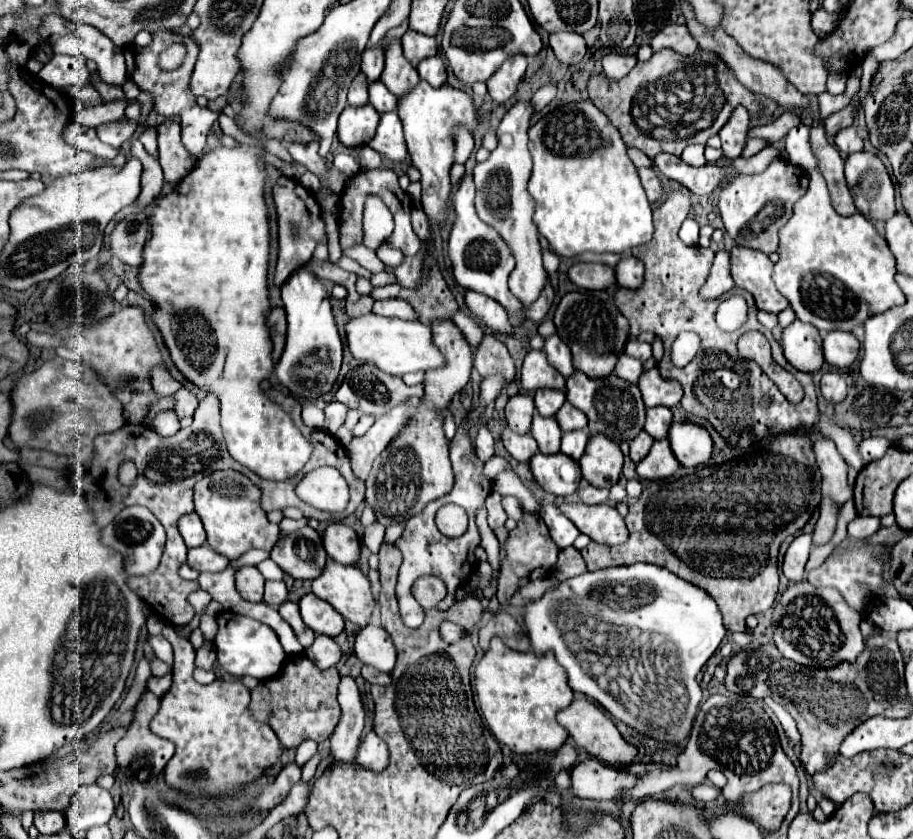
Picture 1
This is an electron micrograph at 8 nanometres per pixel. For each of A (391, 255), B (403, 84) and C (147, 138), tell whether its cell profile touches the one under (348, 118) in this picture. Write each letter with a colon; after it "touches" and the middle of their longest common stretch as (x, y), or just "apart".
A: apart
B: apart
C: apart

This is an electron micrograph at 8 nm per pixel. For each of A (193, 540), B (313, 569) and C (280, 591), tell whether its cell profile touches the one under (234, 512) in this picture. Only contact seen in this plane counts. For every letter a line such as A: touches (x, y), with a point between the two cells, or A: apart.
A: touches (202, 524)
B: touches (275, 543)
C: apart

